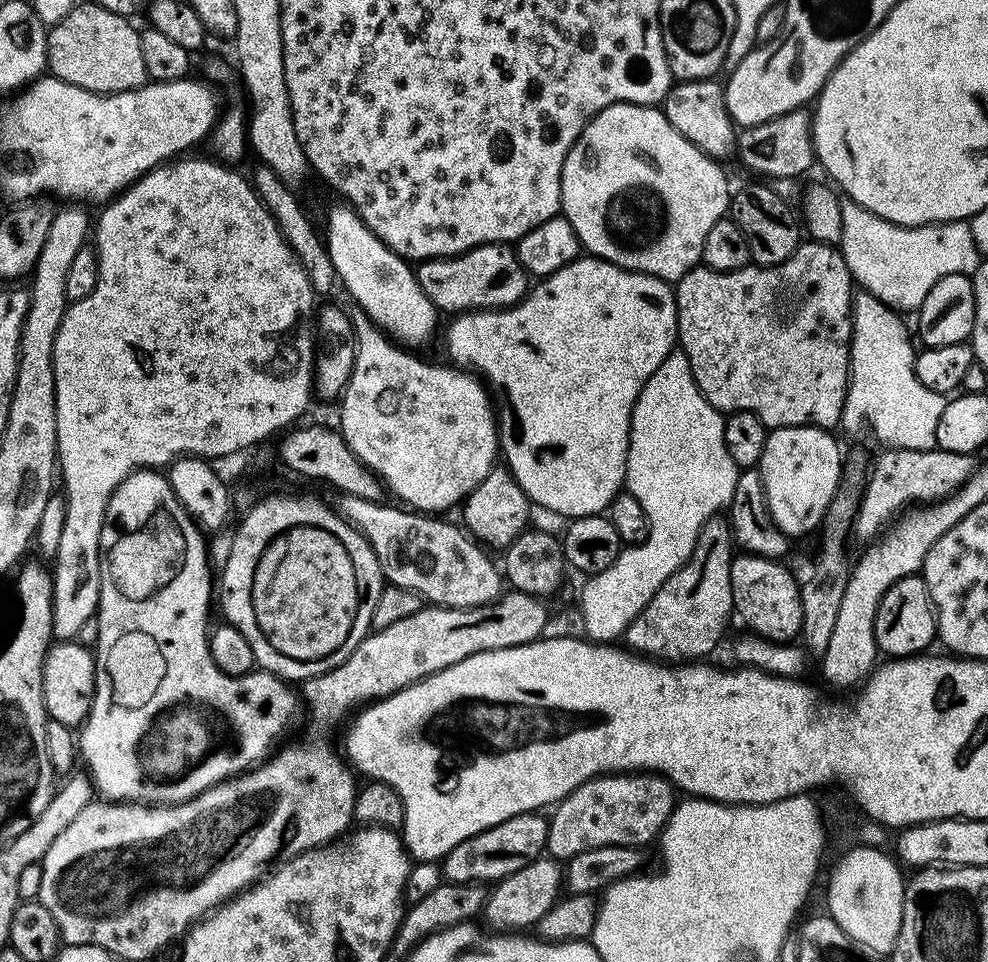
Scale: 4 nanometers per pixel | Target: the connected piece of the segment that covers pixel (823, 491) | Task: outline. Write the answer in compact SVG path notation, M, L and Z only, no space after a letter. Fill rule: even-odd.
M807 424L773 428L766 438L766 450L758 465L766 486L770 512L789 538L808 536L824 523L830 502L840 485L842 455L831 431Z

